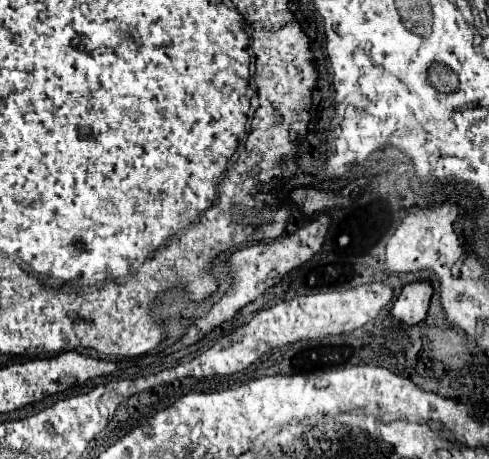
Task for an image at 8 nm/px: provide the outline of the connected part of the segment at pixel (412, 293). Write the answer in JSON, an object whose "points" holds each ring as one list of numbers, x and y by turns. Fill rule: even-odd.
{"points":[[411,282,403,286,399,298,391,308,393,320,405,326,419,324,427,316,431,296,433,296,433,288,429,282]]}

